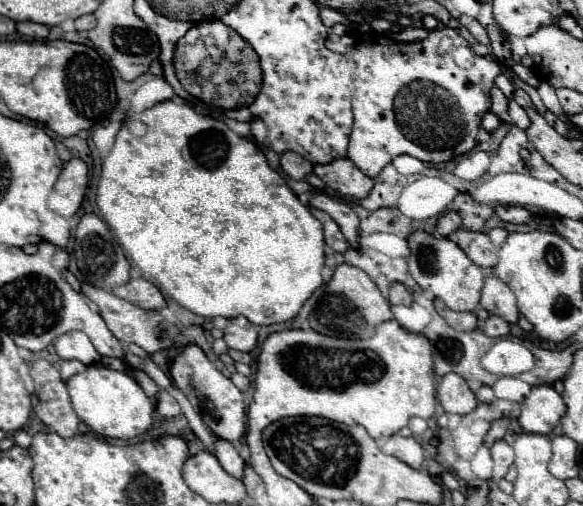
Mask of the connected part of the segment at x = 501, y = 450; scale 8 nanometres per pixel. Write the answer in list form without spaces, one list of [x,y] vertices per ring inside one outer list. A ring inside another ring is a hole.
[[[496,440],[490,450],[492,450],[492,458],[494,458],[492,480],[500,480],[500,478],[506,476],[508,468],[514,462],[514,450],[512,450],[512,446],[506,440]]]

